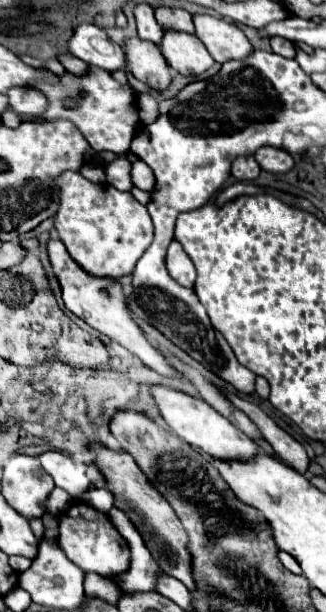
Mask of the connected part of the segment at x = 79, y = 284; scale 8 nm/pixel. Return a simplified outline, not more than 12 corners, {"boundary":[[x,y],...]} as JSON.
{"boundary":[[51,239],[65,307],[173,379],[169,359],[135,323],[119,279],[97,279]]}

